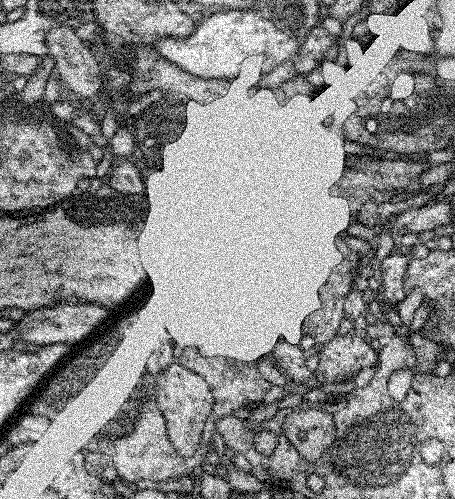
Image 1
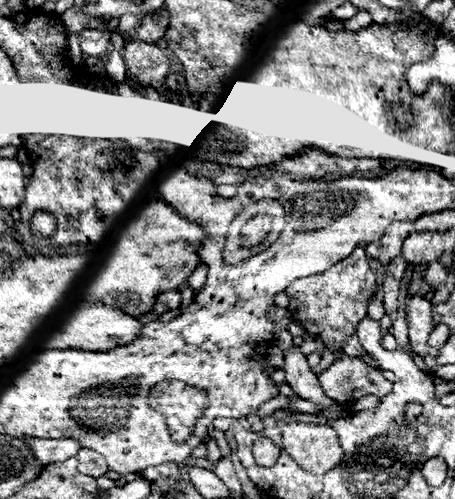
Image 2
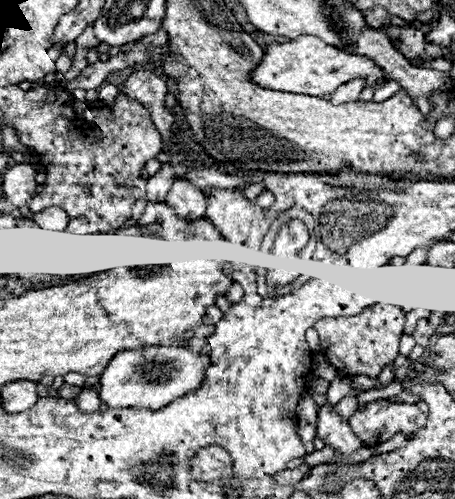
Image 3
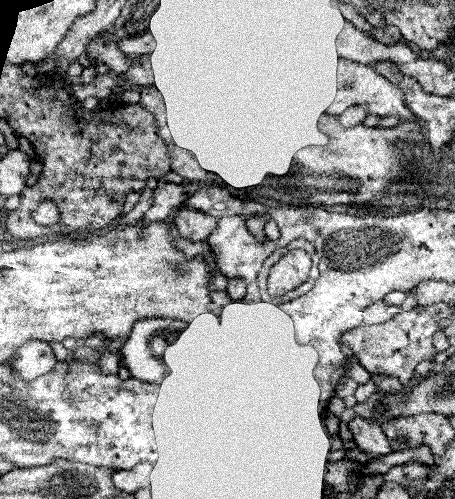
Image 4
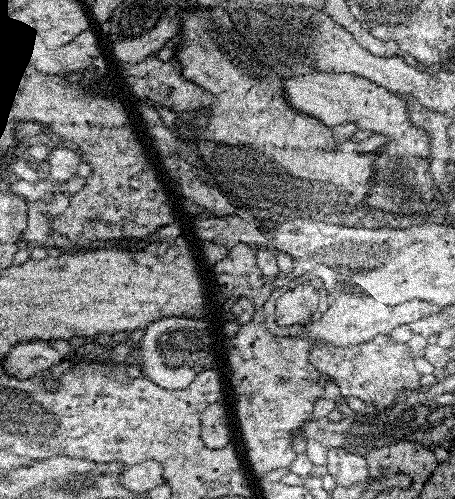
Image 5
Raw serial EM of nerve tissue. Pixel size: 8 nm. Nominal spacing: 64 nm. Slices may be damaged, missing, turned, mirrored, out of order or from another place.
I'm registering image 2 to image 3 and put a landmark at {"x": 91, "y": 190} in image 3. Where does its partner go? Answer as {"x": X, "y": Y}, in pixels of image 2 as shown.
{"x": 80, "y": 187}

